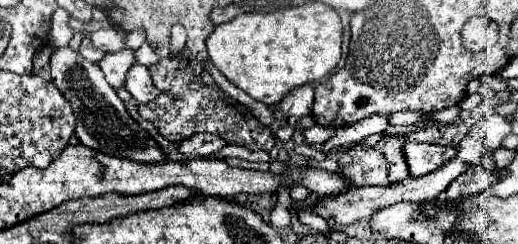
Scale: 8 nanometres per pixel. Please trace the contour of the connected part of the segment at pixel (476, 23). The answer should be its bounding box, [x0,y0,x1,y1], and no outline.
[462,18,498,52]

